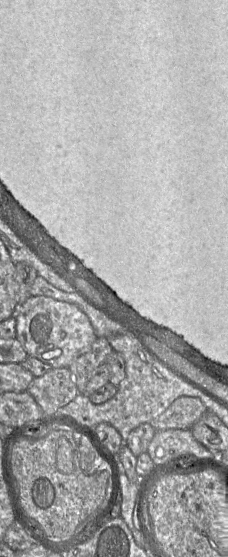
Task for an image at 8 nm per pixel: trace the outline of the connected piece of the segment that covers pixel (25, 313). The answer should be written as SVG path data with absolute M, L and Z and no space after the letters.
M31 296L18 305L16 339L28 356L35 357L52 368L68 368L98 338L87 315L76 305L46 296Z

